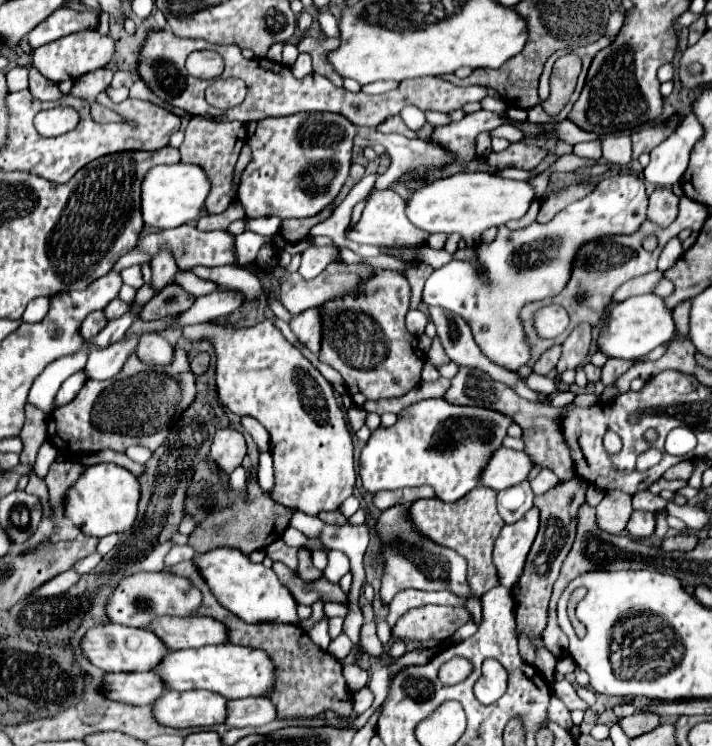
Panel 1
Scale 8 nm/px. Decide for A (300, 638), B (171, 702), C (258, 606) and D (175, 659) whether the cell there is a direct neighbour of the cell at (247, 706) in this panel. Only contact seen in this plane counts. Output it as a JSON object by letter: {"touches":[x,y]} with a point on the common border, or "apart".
{"A":{"touches":[274,706]},"B":{"touches":[226,711]},"C":"apart","D":{"touches":[249,697]}}

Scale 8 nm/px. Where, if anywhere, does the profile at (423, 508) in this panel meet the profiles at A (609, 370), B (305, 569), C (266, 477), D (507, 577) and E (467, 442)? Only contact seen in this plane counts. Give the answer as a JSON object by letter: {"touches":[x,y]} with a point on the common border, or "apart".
{"A":"apart","B":"apart","C":"apart","D":{"touches":[492,556]},"E":{"touches":[459,498]}}

